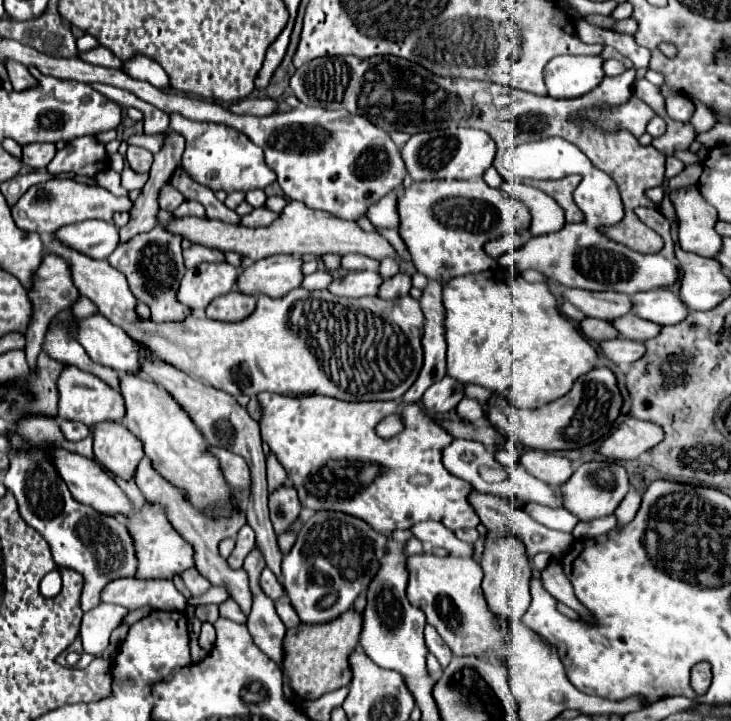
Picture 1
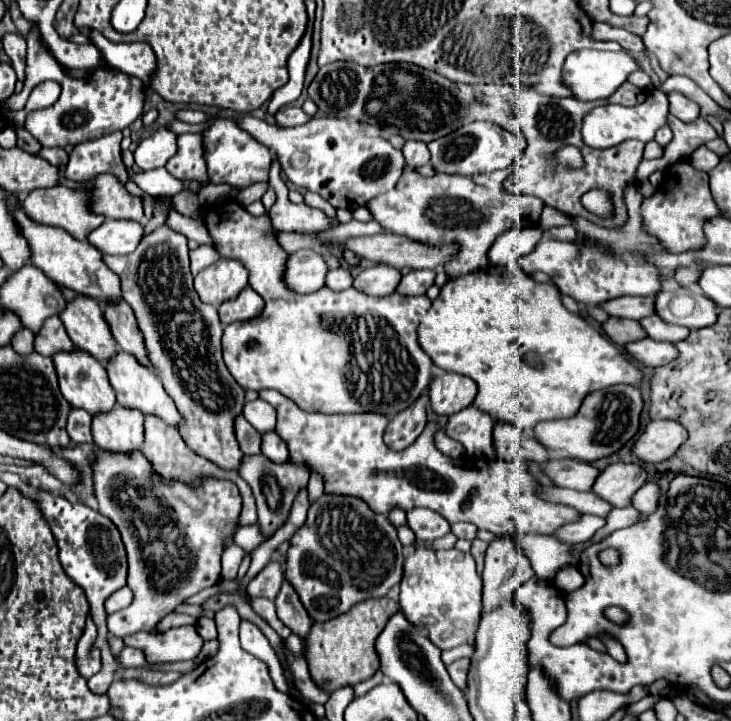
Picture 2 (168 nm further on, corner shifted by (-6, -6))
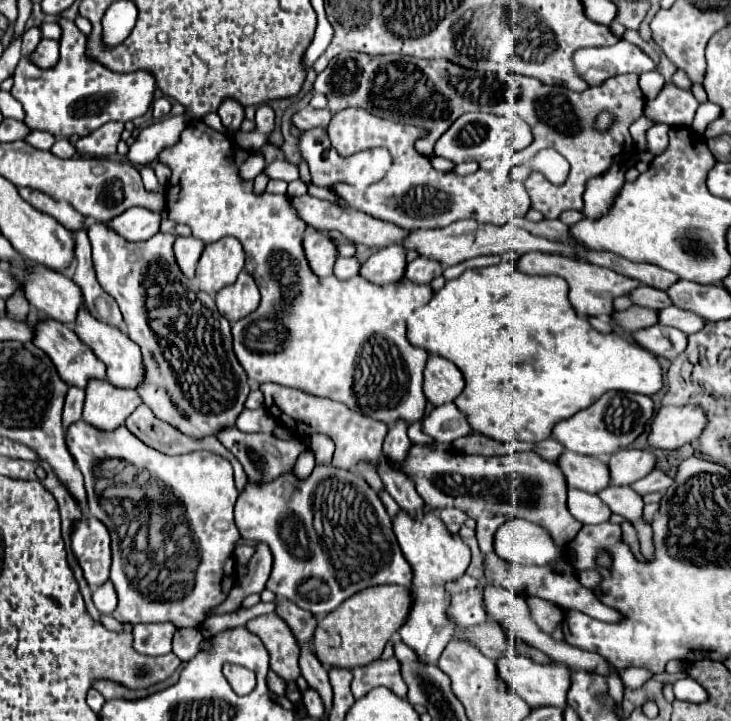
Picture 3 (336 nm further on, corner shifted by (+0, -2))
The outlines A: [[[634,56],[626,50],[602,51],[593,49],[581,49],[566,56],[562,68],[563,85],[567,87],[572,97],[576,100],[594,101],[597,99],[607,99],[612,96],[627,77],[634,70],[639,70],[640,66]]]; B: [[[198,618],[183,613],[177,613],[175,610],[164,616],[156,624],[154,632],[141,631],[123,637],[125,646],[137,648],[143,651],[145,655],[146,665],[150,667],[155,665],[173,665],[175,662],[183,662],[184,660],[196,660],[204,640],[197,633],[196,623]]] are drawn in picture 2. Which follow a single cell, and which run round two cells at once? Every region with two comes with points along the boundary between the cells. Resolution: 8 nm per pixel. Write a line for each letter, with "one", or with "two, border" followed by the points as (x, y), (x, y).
A: one
B: two, border (195, 626), (183, 624), (176, 627), (173, 626), (165, 631), (154, 632)

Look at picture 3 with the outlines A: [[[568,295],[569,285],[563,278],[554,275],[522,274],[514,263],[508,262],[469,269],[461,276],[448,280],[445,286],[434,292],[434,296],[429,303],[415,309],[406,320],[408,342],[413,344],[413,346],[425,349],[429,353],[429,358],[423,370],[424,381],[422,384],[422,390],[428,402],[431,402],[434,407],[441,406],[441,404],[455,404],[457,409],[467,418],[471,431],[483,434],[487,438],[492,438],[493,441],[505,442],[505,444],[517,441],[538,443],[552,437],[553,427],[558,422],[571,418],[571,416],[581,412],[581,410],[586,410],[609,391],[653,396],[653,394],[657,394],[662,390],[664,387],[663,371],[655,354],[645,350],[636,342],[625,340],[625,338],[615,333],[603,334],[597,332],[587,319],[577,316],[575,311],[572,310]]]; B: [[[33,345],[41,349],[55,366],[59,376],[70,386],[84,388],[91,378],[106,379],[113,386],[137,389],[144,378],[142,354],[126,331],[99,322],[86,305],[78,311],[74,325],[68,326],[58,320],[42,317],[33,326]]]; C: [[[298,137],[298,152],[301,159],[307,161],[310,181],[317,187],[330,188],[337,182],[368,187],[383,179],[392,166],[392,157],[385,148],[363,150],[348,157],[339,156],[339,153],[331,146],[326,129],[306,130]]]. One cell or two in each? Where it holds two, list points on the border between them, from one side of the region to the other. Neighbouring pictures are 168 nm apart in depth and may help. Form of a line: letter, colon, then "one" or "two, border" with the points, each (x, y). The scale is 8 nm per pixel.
A: two, border (429, 355), (434, 353), (447, 357), (462, 374), (464, 386), (451, 402)
B: two, border (71, 326), (76, 335), (105, 367), (106, 378)
C: one

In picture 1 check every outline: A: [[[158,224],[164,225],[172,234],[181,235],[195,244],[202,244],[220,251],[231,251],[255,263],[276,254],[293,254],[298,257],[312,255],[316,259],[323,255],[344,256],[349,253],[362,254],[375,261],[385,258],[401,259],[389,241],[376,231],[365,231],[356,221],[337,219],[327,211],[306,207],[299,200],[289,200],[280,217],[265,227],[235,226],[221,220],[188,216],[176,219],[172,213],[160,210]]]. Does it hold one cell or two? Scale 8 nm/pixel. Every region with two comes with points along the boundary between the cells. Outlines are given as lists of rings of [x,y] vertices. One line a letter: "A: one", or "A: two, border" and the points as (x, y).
A: one

